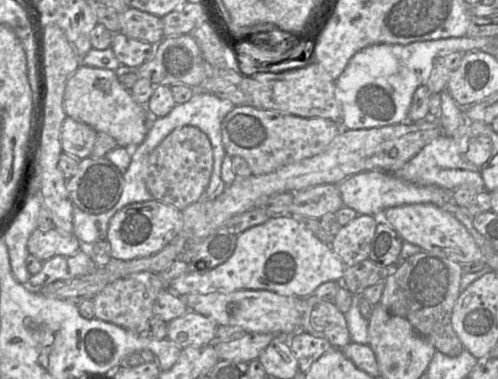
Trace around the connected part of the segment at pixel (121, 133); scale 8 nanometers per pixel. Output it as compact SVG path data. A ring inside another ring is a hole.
M79 66L67 81L63 106L67 116L91 126L97 132L109 134L120 147L138 146L152 125L153 115L146 106L133 100L129 90L120 83L118 74L109 69Z

